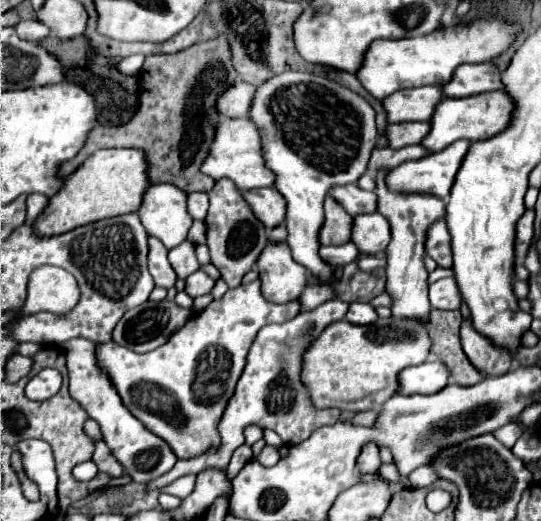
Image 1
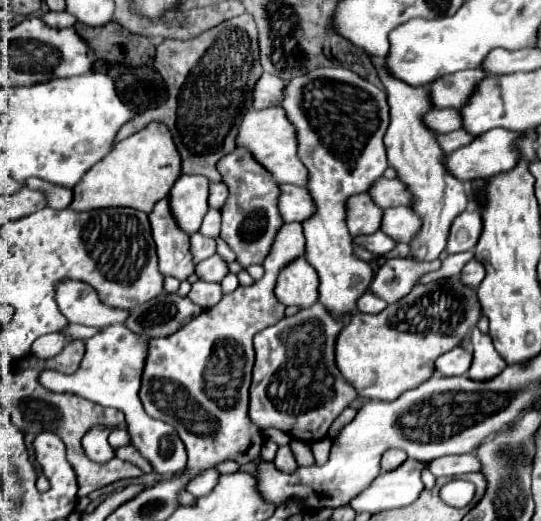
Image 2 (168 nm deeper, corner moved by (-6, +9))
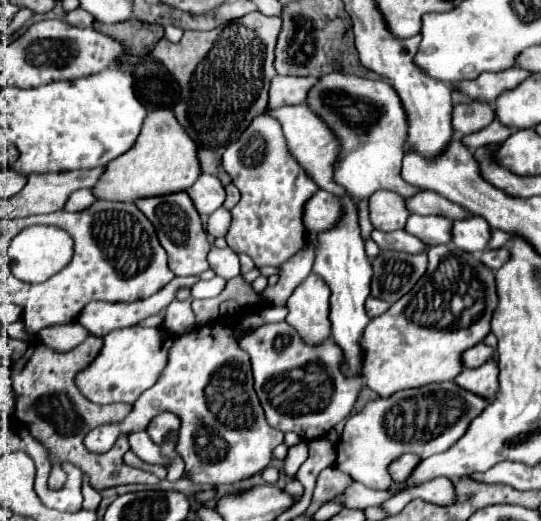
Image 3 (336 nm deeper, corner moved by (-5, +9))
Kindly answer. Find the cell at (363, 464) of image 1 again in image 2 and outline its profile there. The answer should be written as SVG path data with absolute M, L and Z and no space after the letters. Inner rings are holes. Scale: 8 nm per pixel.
M387 450L383 454L383 460L381 460L381 468L383 472L389 472L389 470L395 470L401 466L401 462L407 460L407 454L403 454L403 450Z

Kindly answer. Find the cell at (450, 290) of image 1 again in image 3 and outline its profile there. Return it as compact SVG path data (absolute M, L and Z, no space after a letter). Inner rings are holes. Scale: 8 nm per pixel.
M498 248L498 250L486 250L484 256L480 258L480 262L494 272L506 262L506 258L508 258L508 248Z

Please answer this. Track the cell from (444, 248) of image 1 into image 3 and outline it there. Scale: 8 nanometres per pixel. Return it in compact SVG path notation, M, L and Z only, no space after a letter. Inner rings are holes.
M466 216L454 220L452 242L464 252L482 252L490 240L490 226L482 216Z

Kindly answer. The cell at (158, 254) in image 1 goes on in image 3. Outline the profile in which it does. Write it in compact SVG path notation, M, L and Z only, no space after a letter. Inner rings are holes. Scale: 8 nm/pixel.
M184 192L166 194L166 196L154 196L154 198L142 198L136 202L136 206L146 214L146 218L154 224L158 240L162 248L168 254L168 268L176 276L198 276L200 272L208 270L206 254L210 250L210 244L206 240L206 232L202 228L202 220L198 212L194 210L190 198Z

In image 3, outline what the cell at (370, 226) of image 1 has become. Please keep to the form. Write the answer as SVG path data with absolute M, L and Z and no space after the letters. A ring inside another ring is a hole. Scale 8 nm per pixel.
M410 214L410 218L406 220L406 232L420 238L426 246L450 242L450 226L452 226L452 220L442 216Z

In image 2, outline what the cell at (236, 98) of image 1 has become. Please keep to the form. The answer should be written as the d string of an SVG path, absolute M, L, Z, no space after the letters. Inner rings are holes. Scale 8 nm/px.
M263 74L253 90L253 108L269 108L279 106L283 100L283 86L287 82L283 78L275 78L273 74Z

